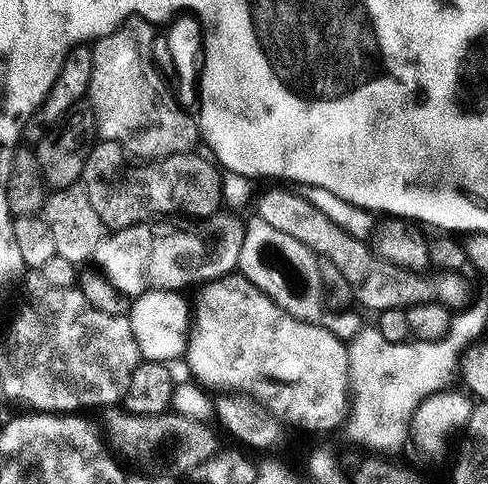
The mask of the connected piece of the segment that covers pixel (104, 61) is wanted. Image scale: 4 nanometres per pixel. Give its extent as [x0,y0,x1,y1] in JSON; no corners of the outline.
[88,27,200,162]

